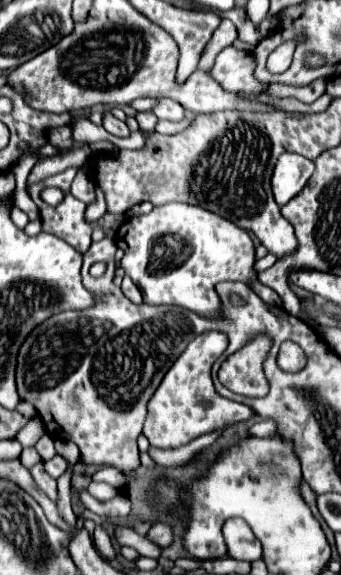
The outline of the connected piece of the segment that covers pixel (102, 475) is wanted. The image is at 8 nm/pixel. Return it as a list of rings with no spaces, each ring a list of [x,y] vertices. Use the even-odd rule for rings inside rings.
[[[102,466],[98,472],[92,474],[92,480],[108,482],[108,484],[116,484],[116,482],[118,482],[118,470],[112,468],[112,466]]]

